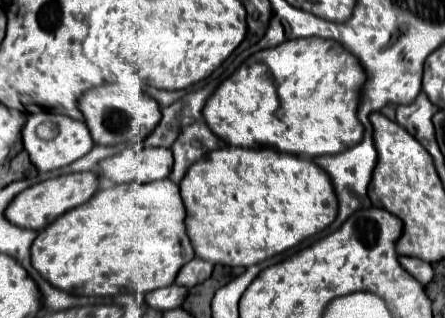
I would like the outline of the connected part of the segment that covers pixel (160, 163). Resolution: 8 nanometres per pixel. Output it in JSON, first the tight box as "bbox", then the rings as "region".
{"bbox":[98,145,172,183],"region":[[[144,145],[126,147],[122,153],[104,159],[98,175],[112,183],[150,183],[166,179],[172,171],[172,151]]]}

